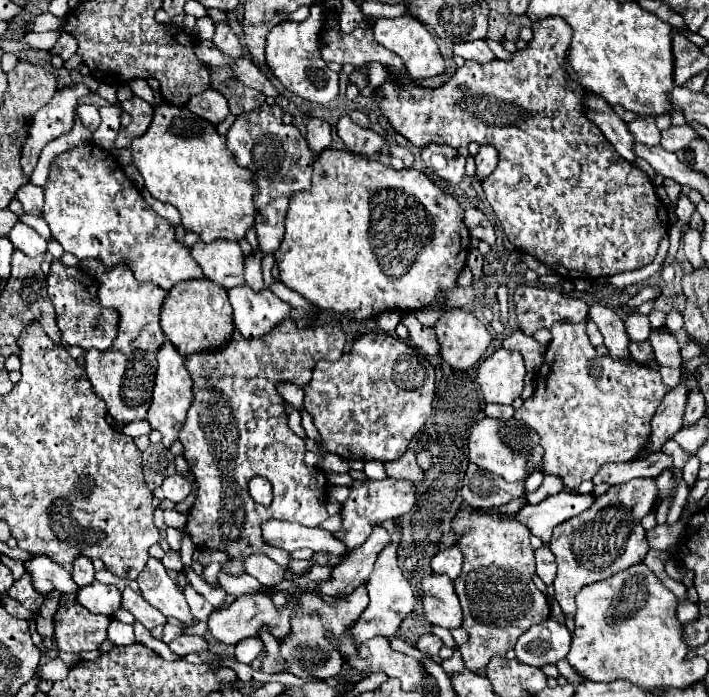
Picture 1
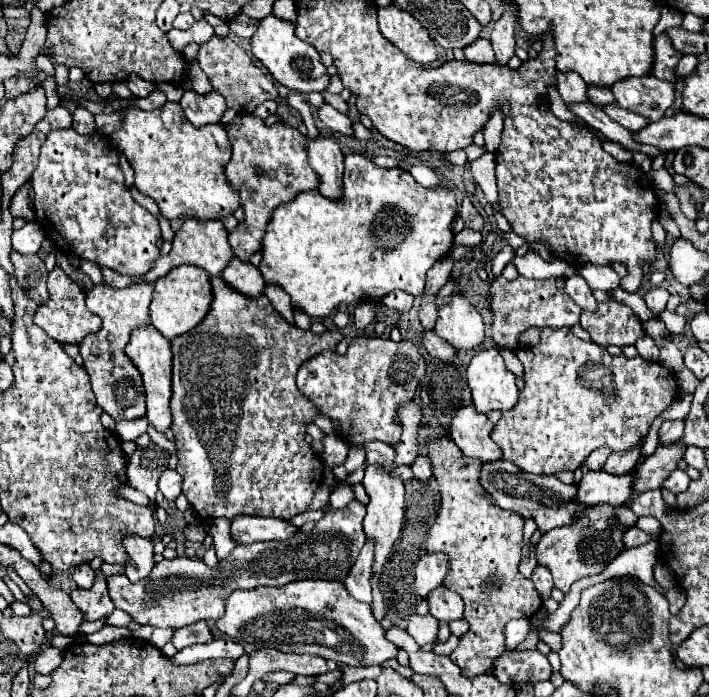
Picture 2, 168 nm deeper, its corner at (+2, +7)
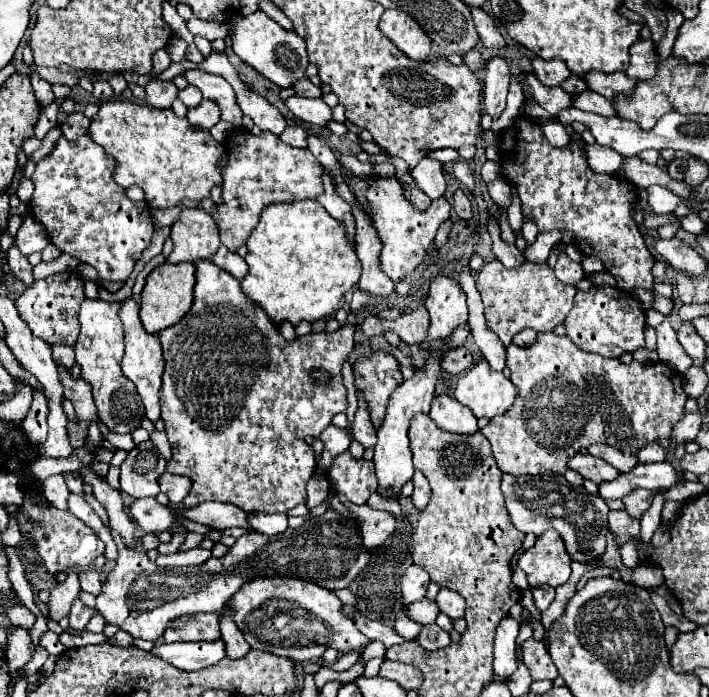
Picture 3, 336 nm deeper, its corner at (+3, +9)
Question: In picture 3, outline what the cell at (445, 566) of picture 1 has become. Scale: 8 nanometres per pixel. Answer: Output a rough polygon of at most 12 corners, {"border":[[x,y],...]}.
{"border":[[410,565],[402,577],[402,599],[426,597],[430,575]]}

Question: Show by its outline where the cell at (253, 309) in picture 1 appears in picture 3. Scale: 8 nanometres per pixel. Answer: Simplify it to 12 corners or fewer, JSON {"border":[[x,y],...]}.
{"border":[[220,245],[212,257],[220,269],[242,279],[248,273],[246,261],[238,253]]}

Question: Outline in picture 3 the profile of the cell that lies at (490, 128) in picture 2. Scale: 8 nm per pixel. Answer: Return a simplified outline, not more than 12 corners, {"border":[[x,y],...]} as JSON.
{"border":[[504,57],[486,63],[484,111],[506,107],[510,69]]}

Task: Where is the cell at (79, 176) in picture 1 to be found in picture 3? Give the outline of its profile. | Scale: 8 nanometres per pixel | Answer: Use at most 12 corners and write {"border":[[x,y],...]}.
{"border":[[90,135],[36,163],[30,213],[106,281],[154,225]]}

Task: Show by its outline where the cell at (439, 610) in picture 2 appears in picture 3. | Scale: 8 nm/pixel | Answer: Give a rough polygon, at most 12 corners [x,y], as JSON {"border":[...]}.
{"border":[[450,589],[436,595],[440,611],[450,619],[464,617],[464,601]]}

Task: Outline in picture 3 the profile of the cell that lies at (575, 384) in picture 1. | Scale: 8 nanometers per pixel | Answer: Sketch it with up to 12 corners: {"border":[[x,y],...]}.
{"border":[[538,333],[482,435],[512,475],[594,443],[668,447],[688,395],[664,363]]}

